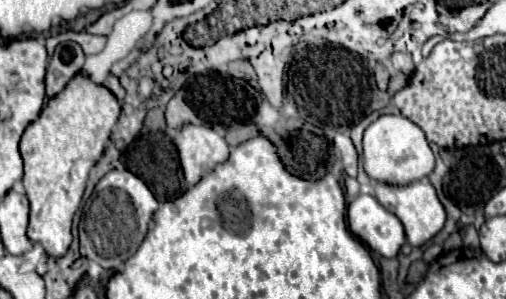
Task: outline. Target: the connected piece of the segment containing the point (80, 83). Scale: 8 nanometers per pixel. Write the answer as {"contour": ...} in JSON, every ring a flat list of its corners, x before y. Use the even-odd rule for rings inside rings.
{"contour":[[78,72,62,92,48,98,40,118,22,134,20,154,24,160,24,188,30,200,28,238,40,242,50,258,64,256,72,242,72,218,80,206,90,168,102,156,110,130,120,116,116,96]]}

